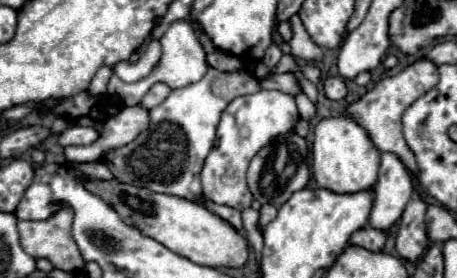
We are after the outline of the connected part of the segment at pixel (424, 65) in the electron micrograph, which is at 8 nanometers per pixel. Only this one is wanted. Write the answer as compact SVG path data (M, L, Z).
M420 59L412 65L408 65L398 75L384 77L370 93L360 97L348 109L348 113L368 131L368 135L370 135L372 143L378 147L378 151L396 153L412 173L416 173L416 161L414 161L414 153L408 149L408 145L404 141L404 135L402 135L402 113L418 97L428 93L428 89L432 89L432 85L436 85L436 81L438 81L438 67L434 65L434 61Z

